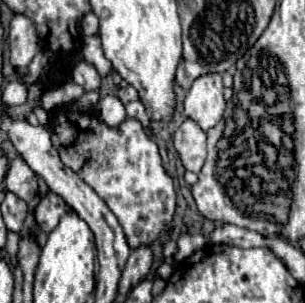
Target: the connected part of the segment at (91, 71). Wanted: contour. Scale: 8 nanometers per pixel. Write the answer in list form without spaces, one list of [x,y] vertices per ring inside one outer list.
[[[81,61],[77,67],[73,67],[71,79],[73,79],[73,83],[77,83],[79,87],[83,87],[85,91],[95,91],[95,89],[99,89],[99,85],[101,85],[101,79],[99,79],[95,67],[93,67],[93,65],[87,65],[85,61]]]

